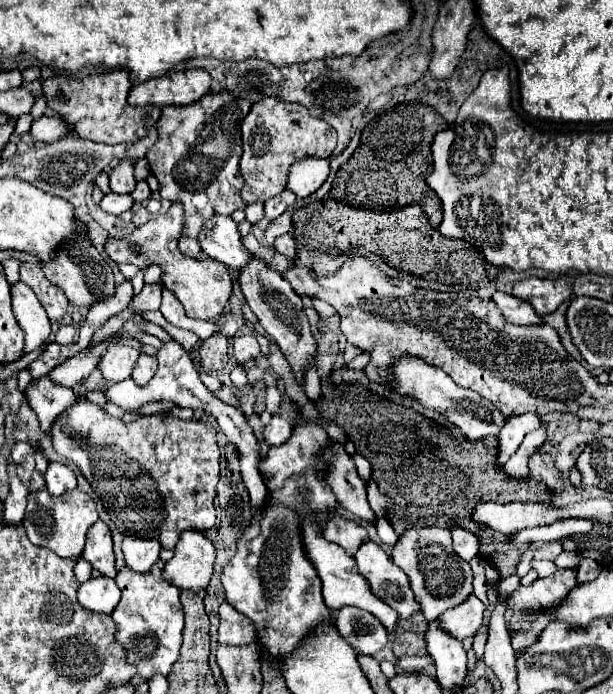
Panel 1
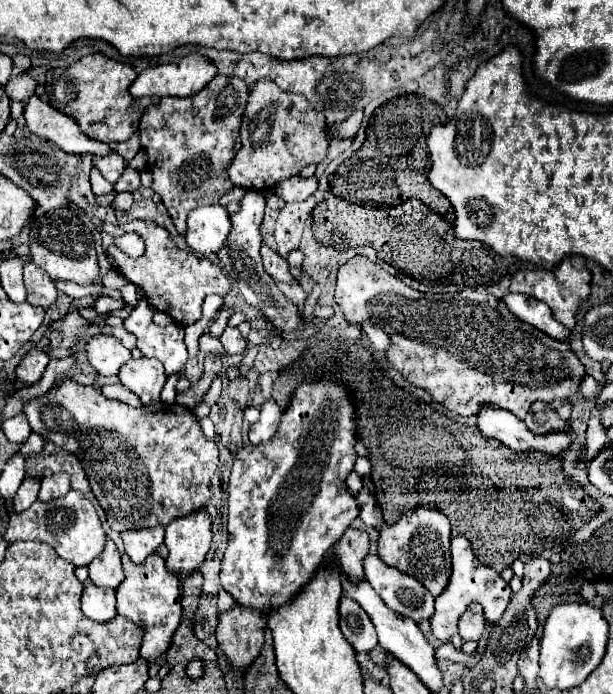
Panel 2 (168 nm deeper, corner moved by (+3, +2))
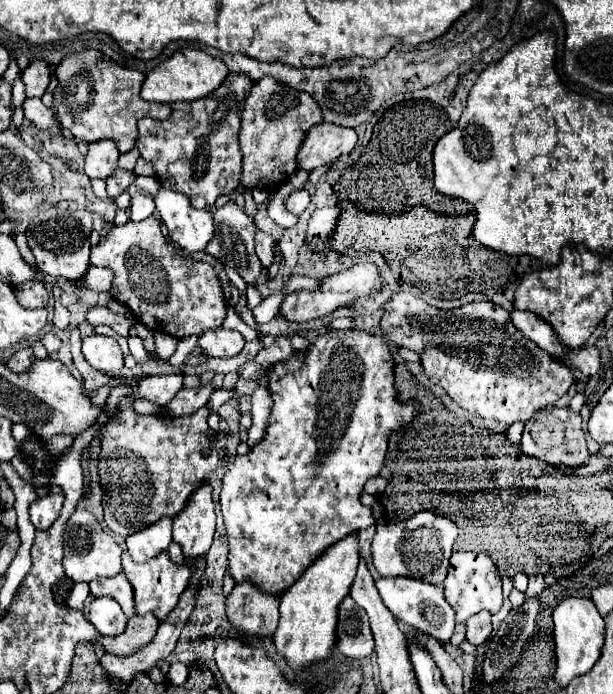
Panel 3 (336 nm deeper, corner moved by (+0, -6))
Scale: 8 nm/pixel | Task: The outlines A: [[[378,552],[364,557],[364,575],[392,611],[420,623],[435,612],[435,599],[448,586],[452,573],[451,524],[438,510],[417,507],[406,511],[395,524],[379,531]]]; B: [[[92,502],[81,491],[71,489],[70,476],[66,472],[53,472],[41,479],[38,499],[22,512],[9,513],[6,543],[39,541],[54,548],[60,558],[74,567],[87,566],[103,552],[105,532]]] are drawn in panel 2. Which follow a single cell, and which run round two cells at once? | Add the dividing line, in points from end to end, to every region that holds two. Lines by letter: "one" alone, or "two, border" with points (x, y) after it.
A: two, border (376, 555), (385, 563), (414, 577), (434, 599)
B: two, border (70, 488), (64, 495), (50, 498), (45, 502), (42, 499), (38, 499)

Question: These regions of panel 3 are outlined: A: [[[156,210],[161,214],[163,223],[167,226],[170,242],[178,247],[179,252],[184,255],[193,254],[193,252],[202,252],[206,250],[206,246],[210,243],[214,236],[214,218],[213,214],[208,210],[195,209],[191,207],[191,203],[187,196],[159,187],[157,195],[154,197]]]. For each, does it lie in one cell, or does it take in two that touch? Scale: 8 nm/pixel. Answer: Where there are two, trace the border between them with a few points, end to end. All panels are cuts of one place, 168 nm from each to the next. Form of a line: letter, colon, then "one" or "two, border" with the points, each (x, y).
A: one

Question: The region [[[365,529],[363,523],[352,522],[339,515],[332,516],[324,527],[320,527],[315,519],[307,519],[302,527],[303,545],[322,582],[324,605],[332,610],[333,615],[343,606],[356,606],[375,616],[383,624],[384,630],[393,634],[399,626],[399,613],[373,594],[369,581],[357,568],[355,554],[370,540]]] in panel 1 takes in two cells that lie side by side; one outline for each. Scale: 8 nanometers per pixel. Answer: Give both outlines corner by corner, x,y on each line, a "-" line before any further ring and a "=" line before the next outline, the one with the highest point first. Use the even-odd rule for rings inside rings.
339,515
332,516
322,527
323,537
329,542
341,546
347,554
355,557
359,548
369,541
367,530
363,523
346,520
=
307,519
302,527
303,545
311,563
315,565
319,579
322,582
322,595
324,605
328,610
332,610
333,615
343,606
356,606
356,608
366,610
375,616
384,626
384,630
389,634
396,632
400,617
395,609
391,608
382,598
373,594
369,581
359,572
355,557
347,554
341,546
329,542
323,537
322,527
315,522
315,519

